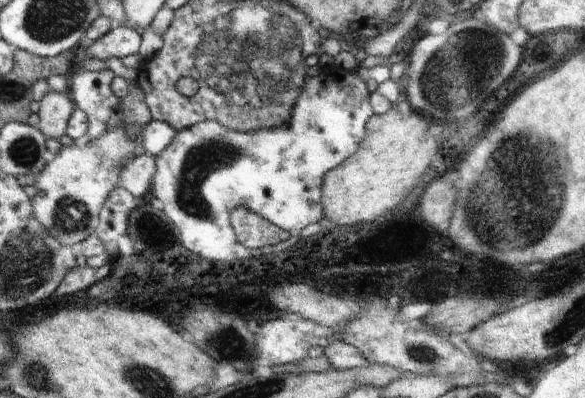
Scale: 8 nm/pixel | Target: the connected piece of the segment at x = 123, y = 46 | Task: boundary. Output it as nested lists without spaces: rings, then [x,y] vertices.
[[[115,26],[107,34],[104,34],[94,43],[86,45],[86,53],[90,58],[99,60],[111,60],[131,56],[139,52],[141,35],[133,27]]]

